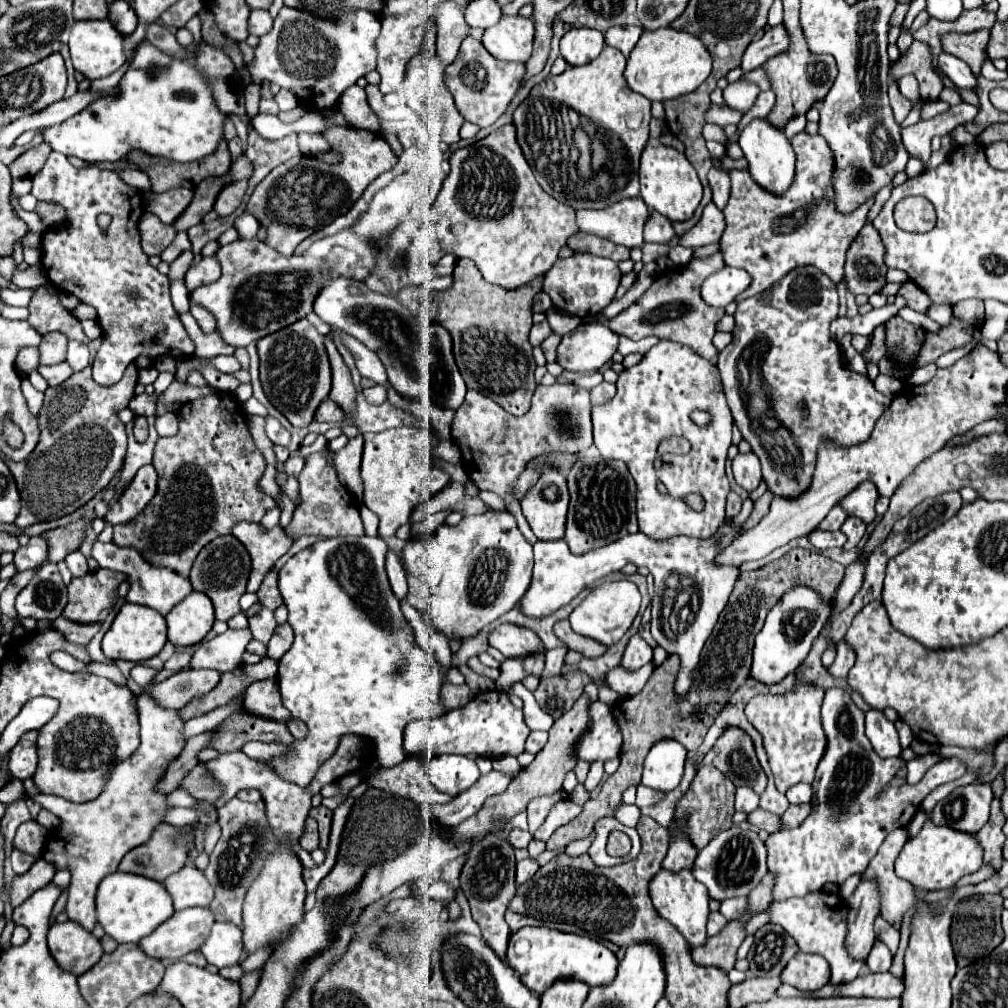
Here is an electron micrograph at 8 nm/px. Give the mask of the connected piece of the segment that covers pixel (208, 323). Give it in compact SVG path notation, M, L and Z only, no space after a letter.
M190 306L190 314L198 320L198 324L200 324L200 328L202 328L204 334L214 332L216 322L214 322L214 318L212 318L212 314L210 314L208 310L204 310L204 308L200 308L200 306Z

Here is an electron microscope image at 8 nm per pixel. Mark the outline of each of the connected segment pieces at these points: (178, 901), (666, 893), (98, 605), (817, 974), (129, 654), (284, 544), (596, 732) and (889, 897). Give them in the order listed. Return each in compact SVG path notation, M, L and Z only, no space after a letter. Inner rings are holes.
M186 864L180 872L168 876L168 880L164 880L164 886L170 892L176 910L190 906L208 906L214 898L214 890L208 884L204 872L200 872L194 864Z
M662 868L652 880L650 880L650 898L654 908L662 918L668 918L670 924L678 928L678 932L688 940L690 946L700 946L706 940L706 920L708 920L708 892L704 884L700 884L690 870L672 872Z
M98 568L86 576L72 578L68 586L68 604L62 616L76 624L104 622L118 598L116 590L124 580L126 576L122 572L108 568Z
M798 952L782 970L780 980L802 992L816 992L830 980L830 966L818 954Z
M124 604L120 612L116 614L110 630L102 638L102 652L110 660L132 660L132 662L142 662L152 656L156 656L162 646L166 644L166 620L160 616L160 612L148 608L148 606L138 606L138 604Z
M256 522L236 524L232 534L250 552L252 572L250 572L250 580L248 580L248 592L256 592L260 588L262 580L266 578L266 574L272 570L274 562L290 550L292 540L286 534L282 534L282 530L278 526L272 530L264 530Z
M597 700L590 704L591 716L588 730L576 742L574 754L578 760L610 760L620 754L622 736L612 716L612 709Z
M896 828L886 836L880 850L868 864L868 868L860 874L862 880L870 880L878 888L880 896L880 916L896 930L902 926L904 914L910 910L914 902L914 888L906 880L900 880L894 872L894 860L906 842L906 830Z

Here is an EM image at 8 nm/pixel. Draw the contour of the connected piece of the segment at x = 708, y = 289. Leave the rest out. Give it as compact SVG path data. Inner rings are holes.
M724 266L720 272L712 274L702 284L702 296L710 306L724 308L728 306L738 294L742 294L752 282L752 276L742 268Z

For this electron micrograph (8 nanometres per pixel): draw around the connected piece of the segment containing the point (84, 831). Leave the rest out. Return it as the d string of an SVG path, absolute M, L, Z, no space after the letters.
M148 692L138 694L138 714L140 714L140 734L142 734L142 742L138 746L138 750L132 754L132 758L128 758L124 764L118 764L116 770L112 770L112 776L108 778L108 784L104 788L104 792L90 802L84 804L74 804L70 800L64 800L60 796L46 796L46 794L36 794L32 800L38 802L42 808L50 810L52 814L56 814L60 818L60 826L56 828L56 838L50 838L42 858L50 864L56 866L56 870L68 870L70 872L70 886L68 886L68 904L66 904L66 912L68 918L82 924L86 930L92 930L96 924L96 906L94 906L94 896L96 896L96 888L100 884L100 880L112 872L116 872L118 862L122 860L122 856L126 852L130 852L136 846L142 846L144 842L150 840L150 836L154 834L156 826L162 824L164 816L172 810L166 802L168 794L158 790L158 782L164 778L168 766L180 756L180 752L186 746L186 740L182 736L184 732L184 720L180 718L180 710L174 708L164 708L160 706Z

